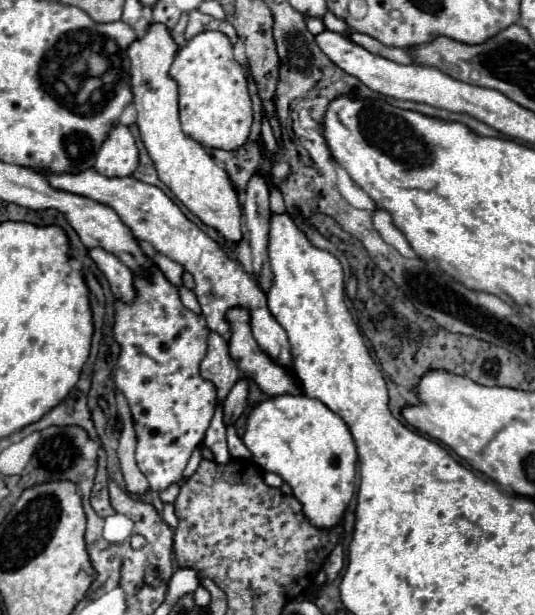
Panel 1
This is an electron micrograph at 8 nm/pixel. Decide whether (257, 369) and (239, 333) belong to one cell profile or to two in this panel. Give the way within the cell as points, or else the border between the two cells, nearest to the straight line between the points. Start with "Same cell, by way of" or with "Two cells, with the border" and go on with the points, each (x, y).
Same cell, by way of (250, 366), (246, 360)

